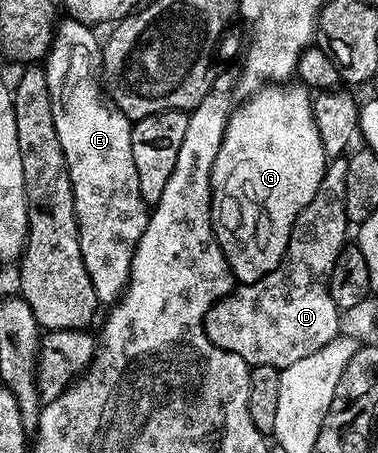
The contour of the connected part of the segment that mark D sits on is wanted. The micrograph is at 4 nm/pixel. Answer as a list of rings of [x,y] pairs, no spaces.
[[[333,158],[325,165],[324,179],[318,184],[318,192],[314,192],[314,200],[302,208],[294,228],[290,232],[288,251],[284,253],[284,261],[274,272],[270,272],[262,280],[237,285],[232,293],[216,302],[208,309],[204,318],[206,336],[218,348],[230,352],[234,356],[242,356],[249,367],[264,365],[279,370],[291,366],[306,356],[318,352],[318,348],[326,348],[330,340],[340,333],[341,311],[336,309],[334,300],[330,300],[330,272],[334,272],[334,260],[344,251],[349,241],[350,223],[344,211],[346,196],[346,168],[348,158]]]

